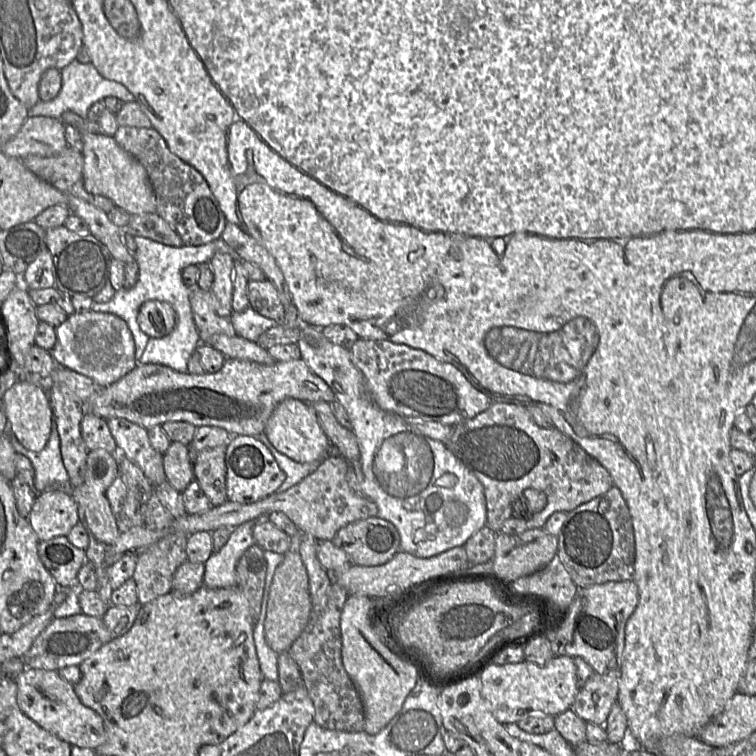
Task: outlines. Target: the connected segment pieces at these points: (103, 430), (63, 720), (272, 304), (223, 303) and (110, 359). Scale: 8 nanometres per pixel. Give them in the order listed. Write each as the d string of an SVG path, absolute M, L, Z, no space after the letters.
M86 412L80 424L82 438L88 450L102 449L118 454L118 447L111 435L107 420Z
M27 668L16 680L17 704L20 710L43 729L72 746L95 749L106 741L101 716L86 707L58 671Z
M249 280L247 293L250 307L258 314L277 322L283 319L285 308L277 288L270 280Z
M217 252L210 260L214 282L211 293L219 315L230 319L233 297L233 268L235 259L228 253Z
M92 310L74 313L56 328L56 343L50 353L57 365L87 376L101 387L117 382L138 365L127 323L114 314Z

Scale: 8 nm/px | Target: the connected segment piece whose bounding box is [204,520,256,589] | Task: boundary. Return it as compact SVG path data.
M255 520L237 526L221 550L211 554L204 563L204 586L210 589L238 586L236 566L244 552L256 543L254 526Z

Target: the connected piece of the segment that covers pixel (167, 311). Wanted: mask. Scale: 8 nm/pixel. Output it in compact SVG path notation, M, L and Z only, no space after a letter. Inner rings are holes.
M149 300L142 304L138 313L140 329L150 338L169 335L177 324L174 308L167 302Z

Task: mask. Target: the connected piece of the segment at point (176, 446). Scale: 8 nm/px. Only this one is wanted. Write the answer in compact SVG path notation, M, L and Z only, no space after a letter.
M172 442L163 454L166 480L180 493L194 480L193 462L194 453L180 442Z

